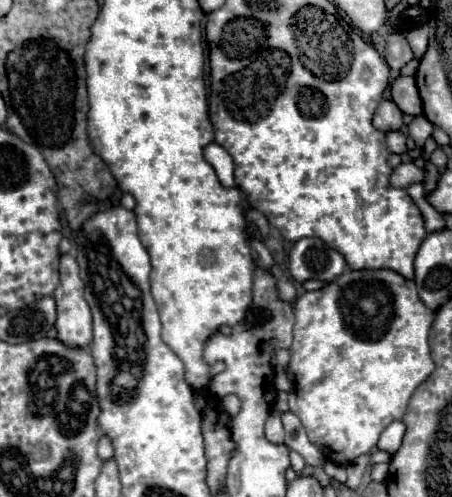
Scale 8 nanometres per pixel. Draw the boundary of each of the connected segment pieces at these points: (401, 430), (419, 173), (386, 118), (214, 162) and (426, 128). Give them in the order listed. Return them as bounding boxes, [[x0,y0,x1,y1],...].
[[377,422,405,454],[391,162,425,188],[373,100,403,132],[205,142,233,188],[408,115,433,158]]

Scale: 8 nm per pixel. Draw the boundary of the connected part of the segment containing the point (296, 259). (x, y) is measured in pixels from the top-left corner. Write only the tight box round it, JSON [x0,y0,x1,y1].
[289,238,345,282]

